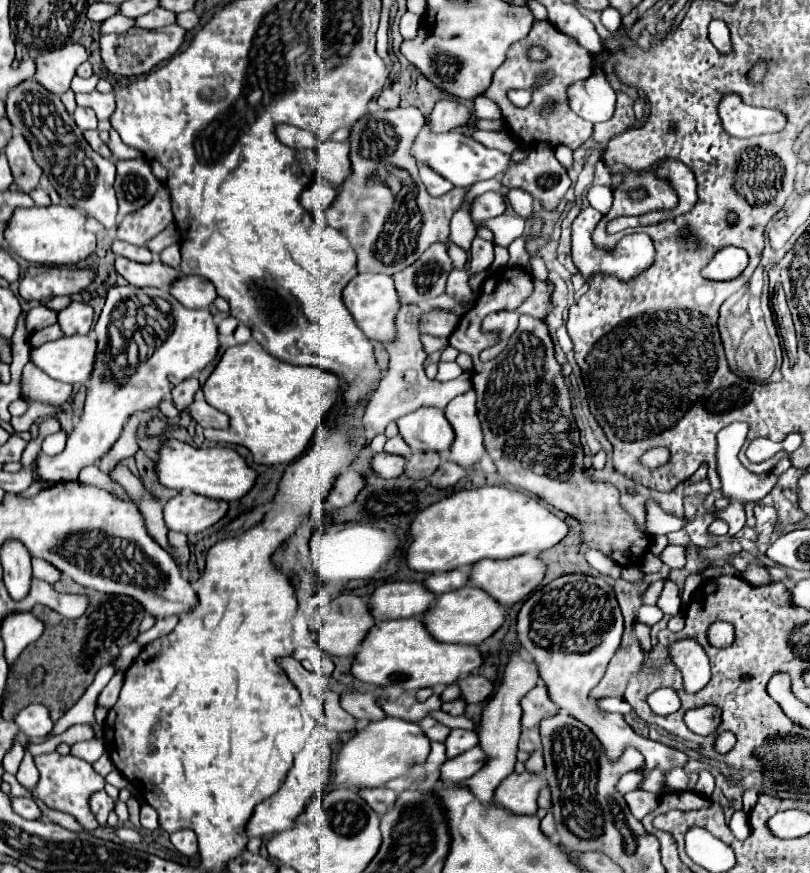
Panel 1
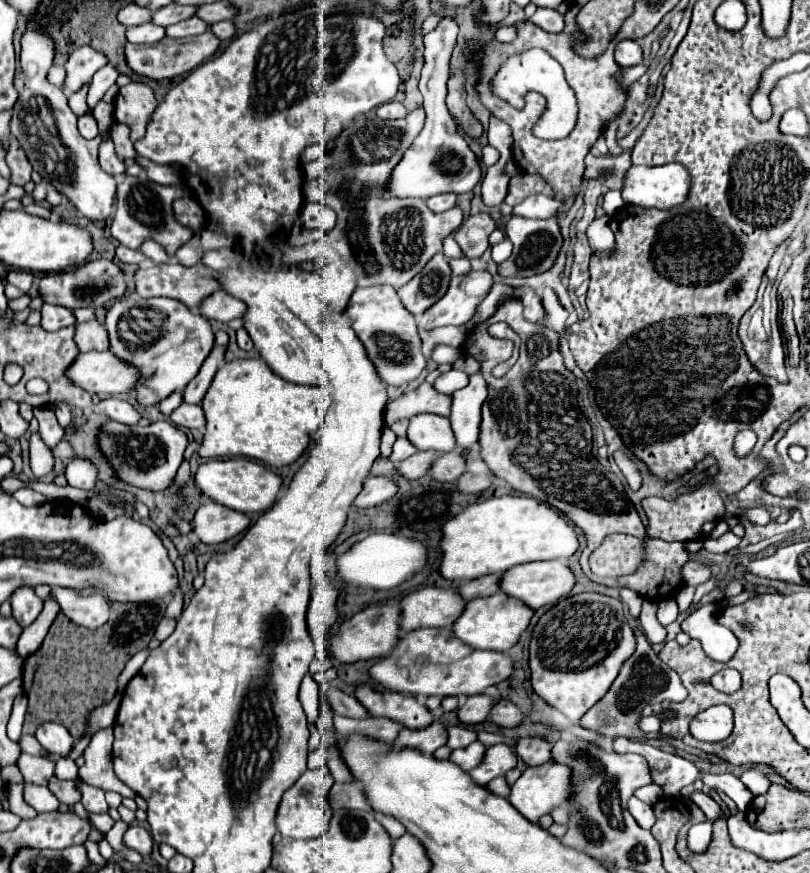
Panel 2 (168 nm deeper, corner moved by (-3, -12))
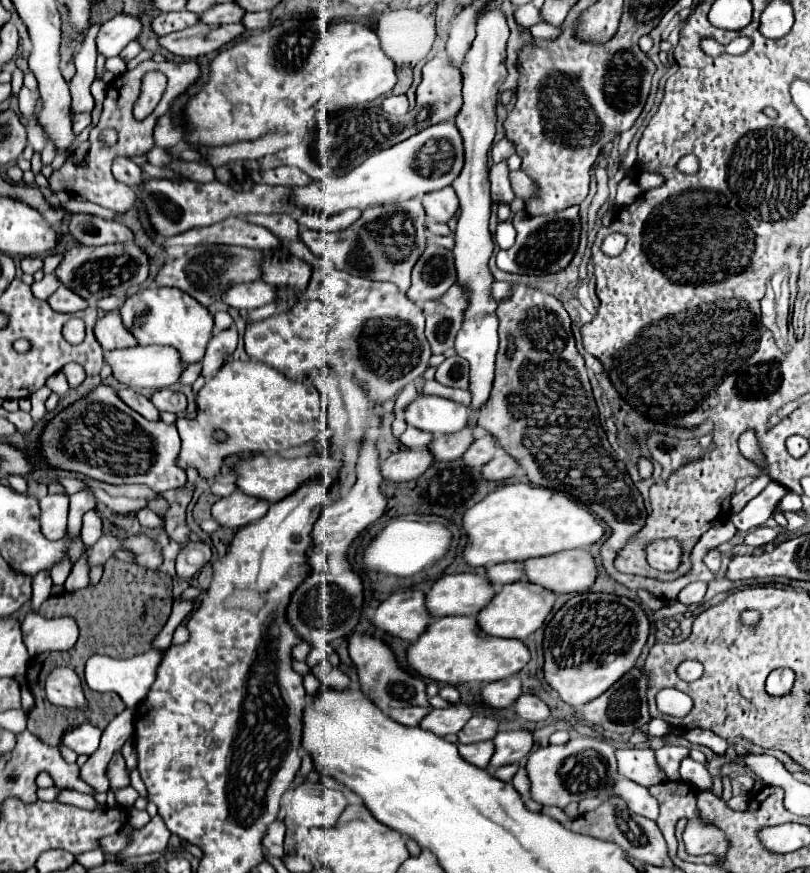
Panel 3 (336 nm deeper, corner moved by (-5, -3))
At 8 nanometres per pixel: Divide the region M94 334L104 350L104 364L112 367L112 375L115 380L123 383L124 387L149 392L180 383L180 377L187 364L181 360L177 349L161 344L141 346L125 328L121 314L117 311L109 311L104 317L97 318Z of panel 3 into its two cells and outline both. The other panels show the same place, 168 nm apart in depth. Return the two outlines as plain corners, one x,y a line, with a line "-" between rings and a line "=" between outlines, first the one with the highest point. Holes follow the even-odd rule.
109,311
104,317
97,318
94,334
104,351
138,346
137,339
125,328
117,311
=
138,344
136,347
104,351
104,364
112,367
115,380
123,383
124,387
145,392
166,389
180,383
180,377
187,366
181,360
181,354
177,352
177,349
161,344
146,346

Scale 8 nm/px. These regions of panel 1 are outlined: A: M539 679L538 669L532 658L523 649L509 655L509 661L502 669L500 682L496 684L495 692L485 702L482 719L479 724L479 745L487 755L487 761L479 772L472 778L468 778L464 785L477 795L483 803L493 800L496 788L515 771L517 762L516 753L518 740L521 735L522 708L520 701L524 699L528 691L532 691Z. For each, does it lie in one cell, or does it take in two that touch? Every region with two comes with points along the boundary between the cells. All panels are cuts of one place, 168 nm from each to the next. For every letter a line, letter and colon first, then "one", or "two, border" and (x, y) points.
A: one

